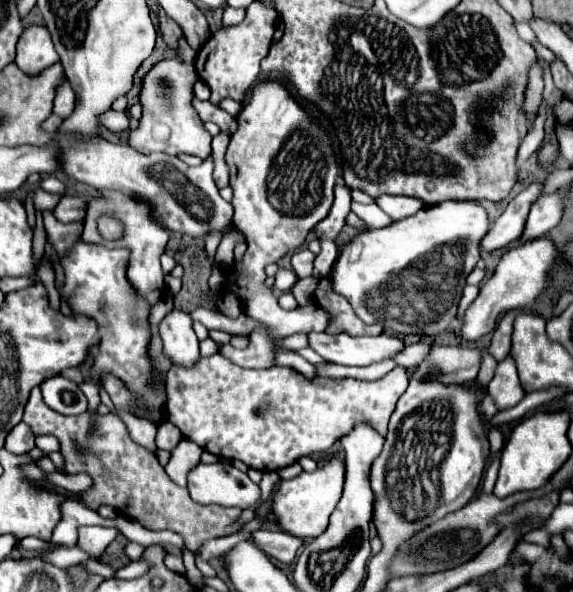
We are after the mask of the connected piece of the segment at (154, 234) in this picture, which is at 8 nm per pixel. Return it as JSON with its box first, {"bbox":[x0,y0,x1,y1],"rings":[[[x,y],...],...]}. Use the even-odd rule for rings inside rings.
{"bbox":[82,191,170,305],"rings":[[[102,191],[102,199],[88,203],[88,213],[86,213],[86,219],[84,219],[82,239],[92,241],[92,243],[104,243],[108,247],[128,247],[130,249],[128,279],[130,279],[130,283],[134,283],[134,287],[140,291],[140,295],[144,295],[150,301],[150,305],[154,305],[158,299],[162,299],[162,295],[166,291],[164,289],[164,273],[160,269],[160,255],[162,255],[162,251],[168,243],[168,237],[170,237],[170,231],[166,227],[158,227],[158,223],[154,223],[148,205],[144,205],[140,201],[134,201],[126,195],[120,195],[120,193],[114,193],[114,191]],[[104,215],[122,221],[124,231],[122,231],[120,239],[110,241],[110,239],[104,239],[100,235],[98,219],[104,217]]]}

